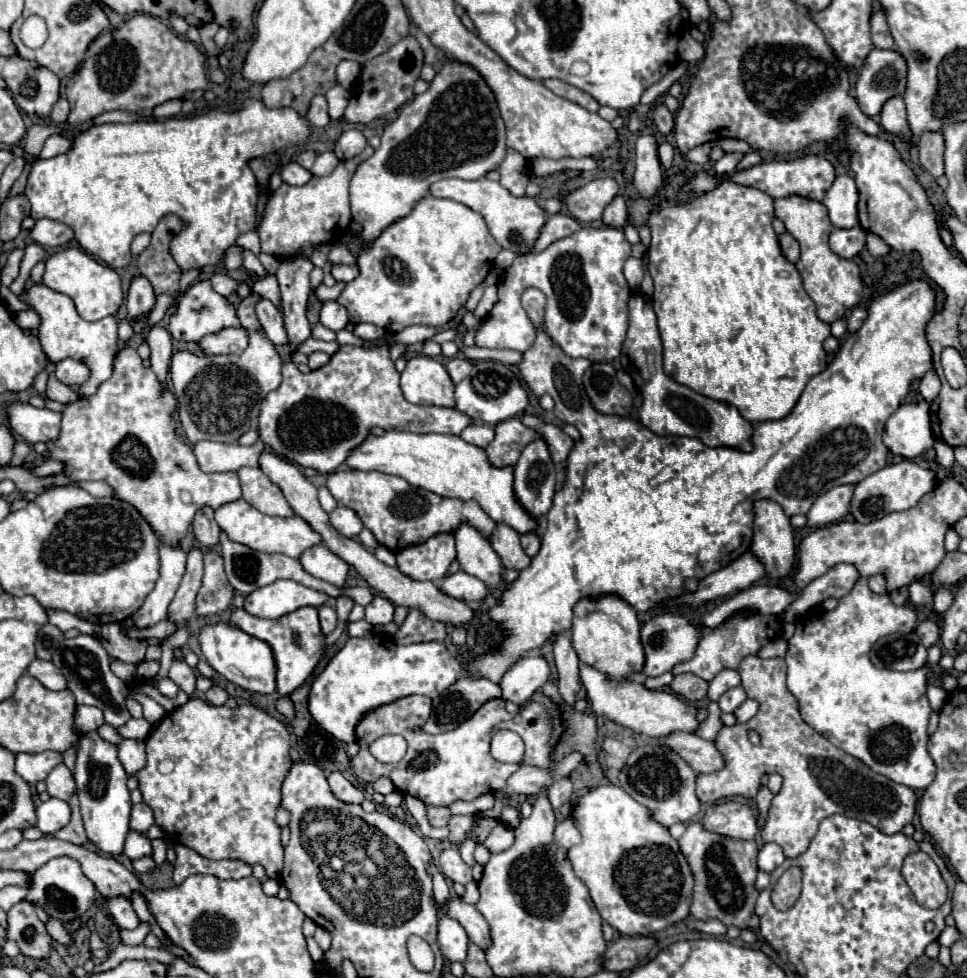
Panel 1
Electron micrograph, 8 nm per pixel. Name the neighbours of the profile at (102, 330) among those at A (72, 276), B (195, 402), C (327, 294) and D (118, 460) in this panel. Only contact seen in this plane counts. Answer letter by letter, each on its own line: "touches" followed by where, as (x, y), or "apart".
A: touches (74, 304)
B: apart
C: apart
D: touches (105, 380)

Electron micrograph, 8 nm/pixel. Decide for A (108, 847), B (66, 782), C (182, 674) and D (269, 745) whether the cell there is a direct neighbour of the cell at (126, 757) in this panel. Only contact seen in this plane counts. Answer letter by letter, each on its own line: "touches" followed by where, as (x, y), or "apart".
A: touches (120, 761)
B: apart
C: apart
D: touches (145, 757)

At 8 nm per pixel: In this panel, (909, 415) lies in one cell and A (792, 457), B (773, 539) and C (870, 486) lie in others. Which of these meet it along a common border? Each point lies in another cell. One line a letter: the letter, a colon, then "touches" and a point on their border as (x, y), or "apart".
A: touches (884, 425)
B: apart
C: touches (906, 459)

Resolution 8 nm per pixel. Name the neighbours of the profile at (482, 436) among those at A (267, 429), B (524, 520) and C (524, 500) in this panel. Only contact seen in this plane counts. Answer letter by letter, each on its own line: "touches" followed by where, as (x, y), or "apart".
A: touches (464, 428)
B: touches (470, 442)
C: apart

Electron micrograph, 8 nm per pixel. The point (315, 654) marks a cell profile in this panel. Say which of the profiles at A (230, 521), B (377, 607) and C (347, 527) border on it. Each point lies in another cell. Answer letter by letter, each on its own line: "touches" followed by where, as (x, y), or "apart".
A: apart
B: apart
C: apart

